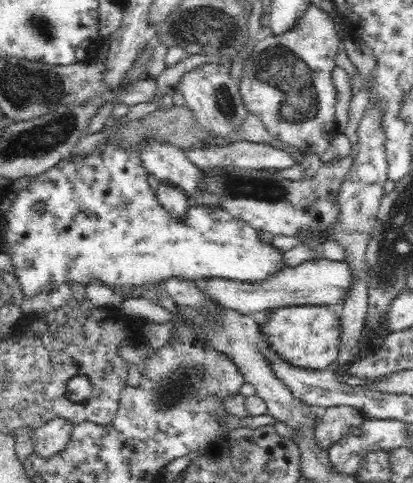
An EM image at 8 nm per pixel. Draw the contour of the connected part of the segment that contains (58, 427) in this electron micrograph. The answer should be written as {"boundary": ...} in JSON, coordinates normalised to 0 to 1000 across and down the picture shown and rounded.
{"boundary":[[[133,863],[77,890],[77,911],[87,938],[126,944],[169,919],[182,878],[160,863]]]}

